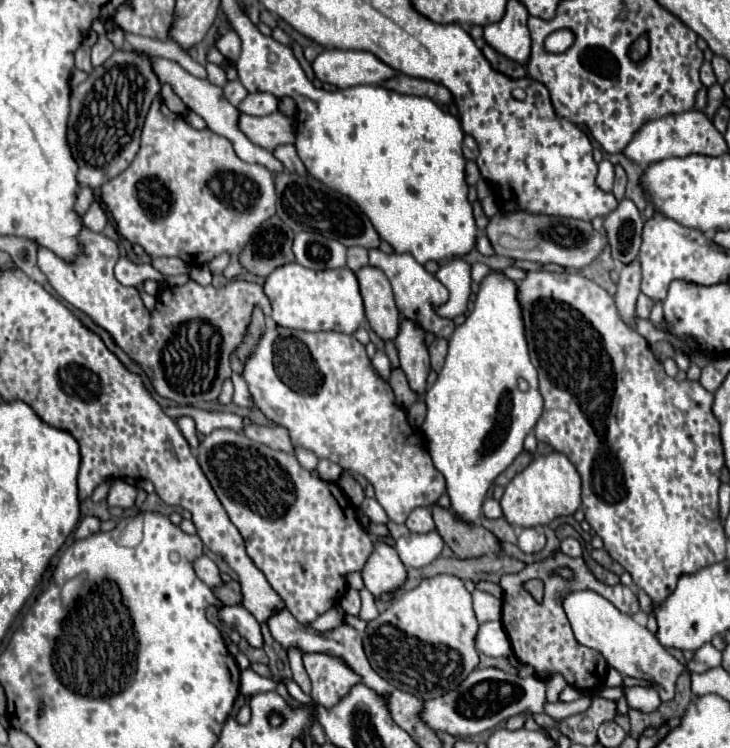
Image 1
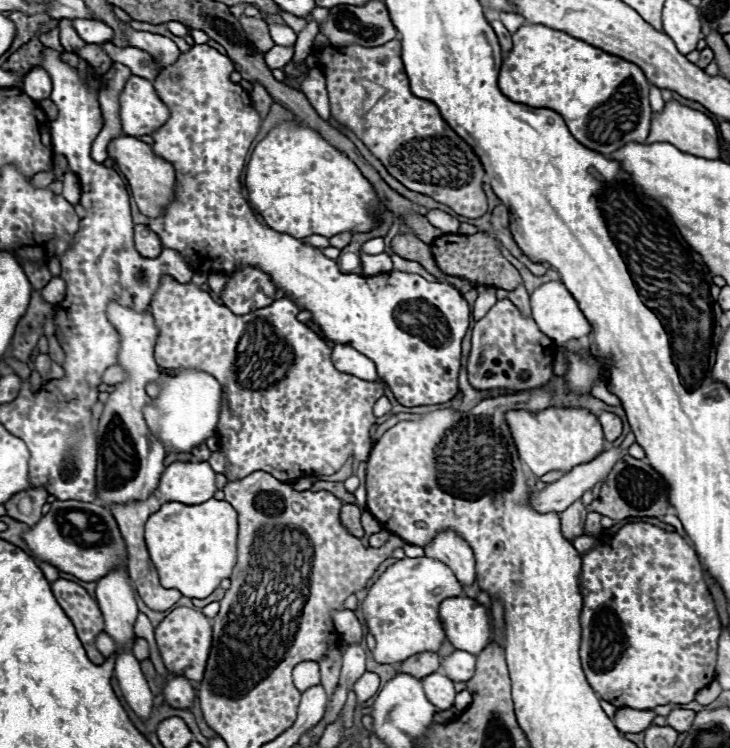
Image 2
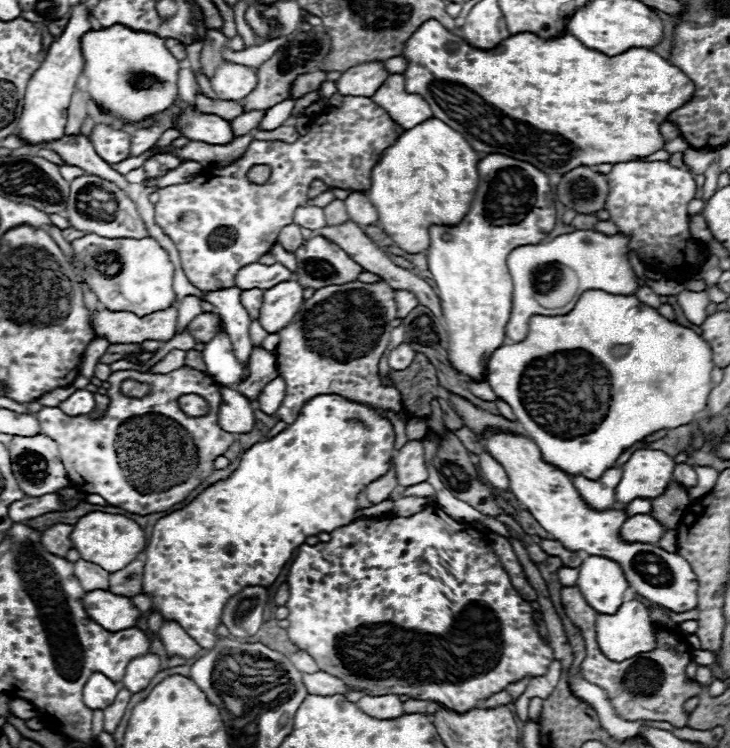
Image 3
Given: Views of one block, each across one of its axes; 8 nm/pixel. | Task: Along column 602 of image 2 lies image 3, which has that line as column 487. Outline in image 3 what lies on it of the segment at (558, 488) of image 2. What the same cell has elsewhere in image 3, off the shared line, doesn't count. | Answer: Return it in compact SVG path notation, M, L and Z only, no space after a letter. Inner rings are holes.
M482 452L482 454L480 454L480 468L482 468L482 472L484 472L484 476L486 476L486 480L488 480L490 484L494 484L496 488L508 490L510 480L508 480L506 470L504 470L502 464L496 462L488 452Z

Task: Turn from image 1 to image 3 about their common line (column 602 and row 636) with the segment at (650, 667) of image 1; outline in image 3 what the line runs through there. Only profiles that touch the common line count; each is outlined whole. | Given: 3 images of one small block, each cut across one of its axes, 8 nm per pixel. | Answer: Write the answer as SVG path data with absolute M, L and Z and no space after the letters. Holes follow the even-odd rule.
M638 600L624 602L622 608L614 616L596 614L596 636L598 636L598 646L602 648L604 656L614 660L614 662L628 660L628 658L632 658L632 656L636 656L640 652L650 652L650 650L654 650L658 646L656 644L654 622L650 620L648 608Z

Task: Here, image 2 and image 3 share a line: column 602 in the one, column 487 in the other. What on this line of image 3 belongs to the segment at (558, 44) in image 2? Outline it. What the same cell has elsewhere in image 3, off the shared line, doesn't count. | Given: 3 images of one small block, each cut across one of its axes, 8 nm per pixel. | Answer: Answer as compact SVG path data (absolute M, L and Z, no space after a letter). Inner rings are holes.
M428 20L408 40L406 52L402 56L408 58L408 62L410 62L406 72L404 72L406 90L408 92L418 92L420 96L426 96L426 102L430 104L434 116L438 120L442 120L444 124L448 124L450 128L454 128L456 132L464 134L466 140L470 142L470 146L476 152L480 152L480 154L504 154L504 156L510 156L510 158L516 158L516 160L524 160L524 162L534 164L544 174L560 174L562 176L562 174L566 174L566 172L570 172L578 166L620 164L620 162L630 162L630 160L636 160L636 158L646 158L646 156L662 150L664 144L668 144L668 140L664 140L664 136L660 134L660 124L666 122L666 118L674 110L678 110L680 106L690 102L692 96L694 96L694 82L680 68L666 62L656 52L644 50L644 48L632 48L632 50L628 50L624 54L618 54L618 56L606 56L598 50L586 48L578 38L574 38L570 34L566 34L562 38L556 38L556 40L542 40L540 36L536 36L532 32L520 32L520 34L514 34L514 36L506 38L502 44L498 44L492 50L478 50L478 48L472 48L470 44L466 44L462 38L448 32L446 28L442 28L442 24L438 24L436 20Z

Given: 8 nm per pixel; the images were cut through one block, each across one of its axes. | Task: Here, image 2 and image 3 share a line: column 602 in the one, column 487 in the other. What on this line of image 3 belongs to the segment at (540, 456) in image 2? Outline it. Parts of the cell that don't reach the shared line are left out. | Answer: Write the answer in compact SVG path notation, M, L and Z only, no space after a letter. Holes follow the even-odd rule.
M484 434L482 440L486 442L486 450L506 468L506 474L510 476L510 492L540 522L540 526L552 534L554 540L562 542L564 548L618 562L630 588L654 604L660 604L672 612L688 612L696 608L698 580L690 564L682 556L666 552L660 546L624 542L620 536L620 528L628 520L624 508L610 508L600 512L590 508L574 488L570 474L544 462L536 442L526 436Z

